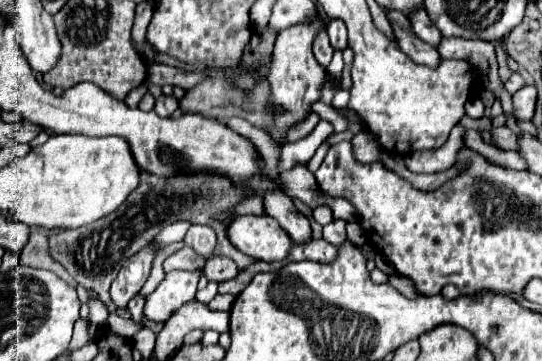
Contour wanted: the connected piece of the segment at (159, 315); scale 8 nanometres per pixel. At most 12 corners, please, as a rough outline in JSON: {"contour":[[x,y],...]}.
{"contour":[[173,270],[147,296],[145,316],[167,322],[195,298],[201,270]]}

